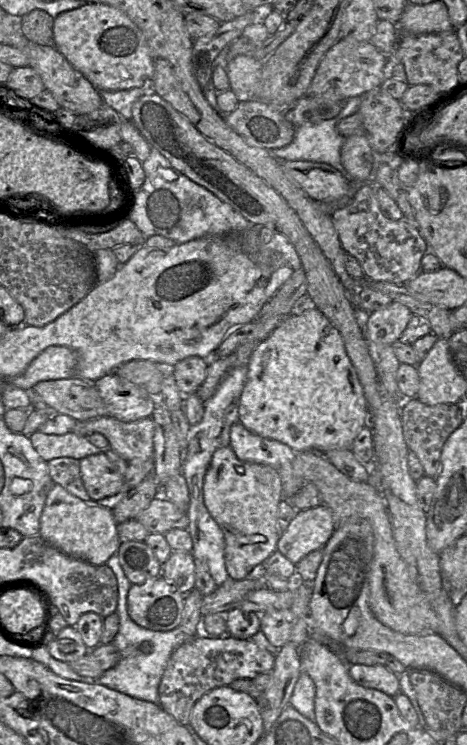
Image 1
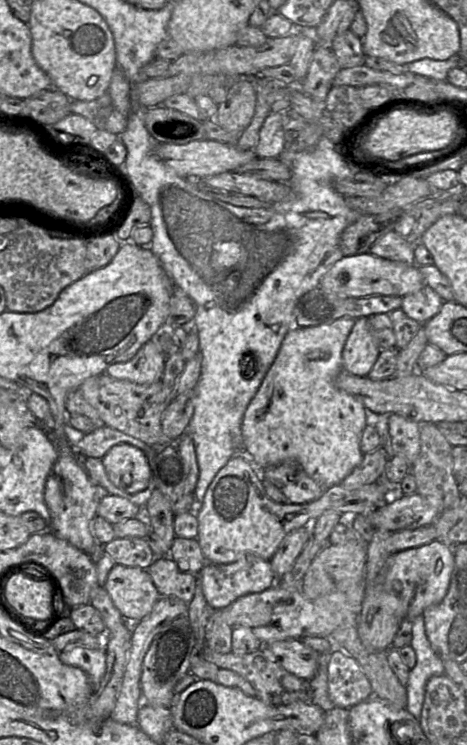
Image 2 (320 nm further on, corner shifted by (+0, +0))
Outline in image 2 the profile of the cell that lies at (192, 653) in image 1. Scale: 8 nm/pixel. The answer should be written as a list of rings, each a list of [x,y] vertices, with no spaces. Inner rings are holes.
[[[299,639],[278,640],[266,646],[290,673],[310,681],[318,669],[320,653]]]

